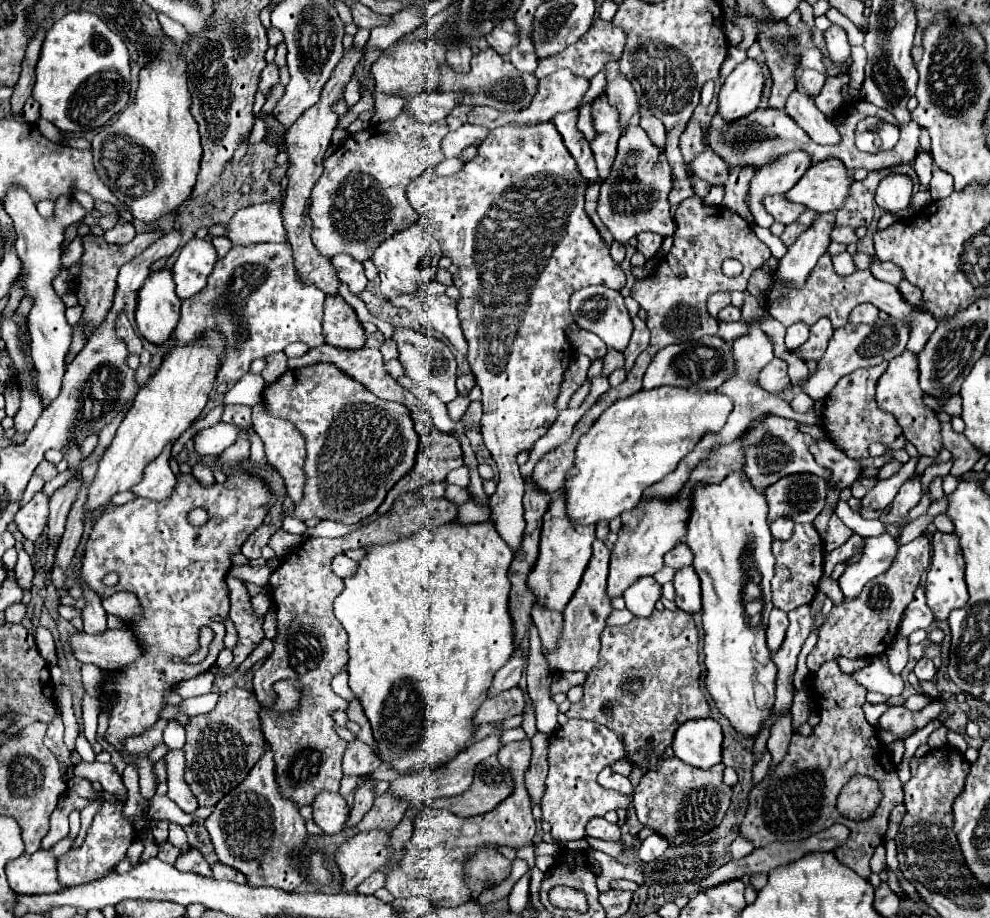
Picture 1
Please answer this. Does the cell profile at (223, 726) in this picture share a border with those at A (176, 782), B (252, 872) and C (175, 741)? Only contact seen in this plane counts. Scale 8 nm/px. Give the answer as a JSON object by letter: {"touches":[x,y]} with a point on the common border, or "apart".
{"A":{"touches":[184,776]},"B":{"touches":[247,774]},"C":{"touches":[185,738]}}

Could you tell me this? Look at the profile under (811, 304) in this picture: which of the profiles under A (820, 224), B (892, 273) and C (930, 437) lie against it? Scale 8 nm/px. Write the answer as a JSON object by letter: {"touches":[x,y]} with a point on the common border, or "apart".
{"A":{"touches":[806,277]},"B":{"touches":[880,279]},"C":{"touches":[912,351]}}

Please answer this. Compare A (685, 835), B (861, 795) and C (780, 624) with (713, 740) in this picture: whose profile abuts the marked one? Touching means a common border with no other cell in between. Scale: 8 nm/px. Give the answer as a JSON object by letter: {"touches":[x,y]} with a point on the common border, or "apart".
{"A":{"touches":[694,765]},"B":"apart","C":"apart"}

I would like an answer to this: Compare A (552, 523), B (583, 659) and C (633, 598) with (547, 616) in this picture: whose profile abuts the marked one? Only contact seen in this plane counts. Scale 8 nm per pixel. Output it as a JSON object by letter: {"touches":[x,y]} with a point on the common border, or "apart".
{"A":{"touches":[547,607]},"B":{"touches":[558,637]},"C":"apart"}

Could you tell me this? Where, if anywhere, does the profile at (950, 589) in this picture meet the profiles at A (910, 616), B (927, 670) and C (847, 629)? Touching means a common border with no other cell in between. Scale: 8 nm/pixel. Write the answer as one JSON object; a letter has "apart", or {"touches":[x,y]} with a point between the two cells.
{"A":{"touches":[927,604]},"B":"apart","C":{"touches":[930,554]}}

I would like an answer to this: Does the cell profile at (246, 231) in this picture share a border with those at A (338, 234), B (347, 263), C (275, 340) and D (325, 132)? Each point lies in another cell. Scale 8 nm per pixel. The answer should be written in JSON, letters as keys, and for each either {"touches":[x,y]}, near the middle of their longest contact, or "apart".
{"A":"apart","B":"apart","C":{"touches":[259,243]},"D":{"touches":[282,221]}}

